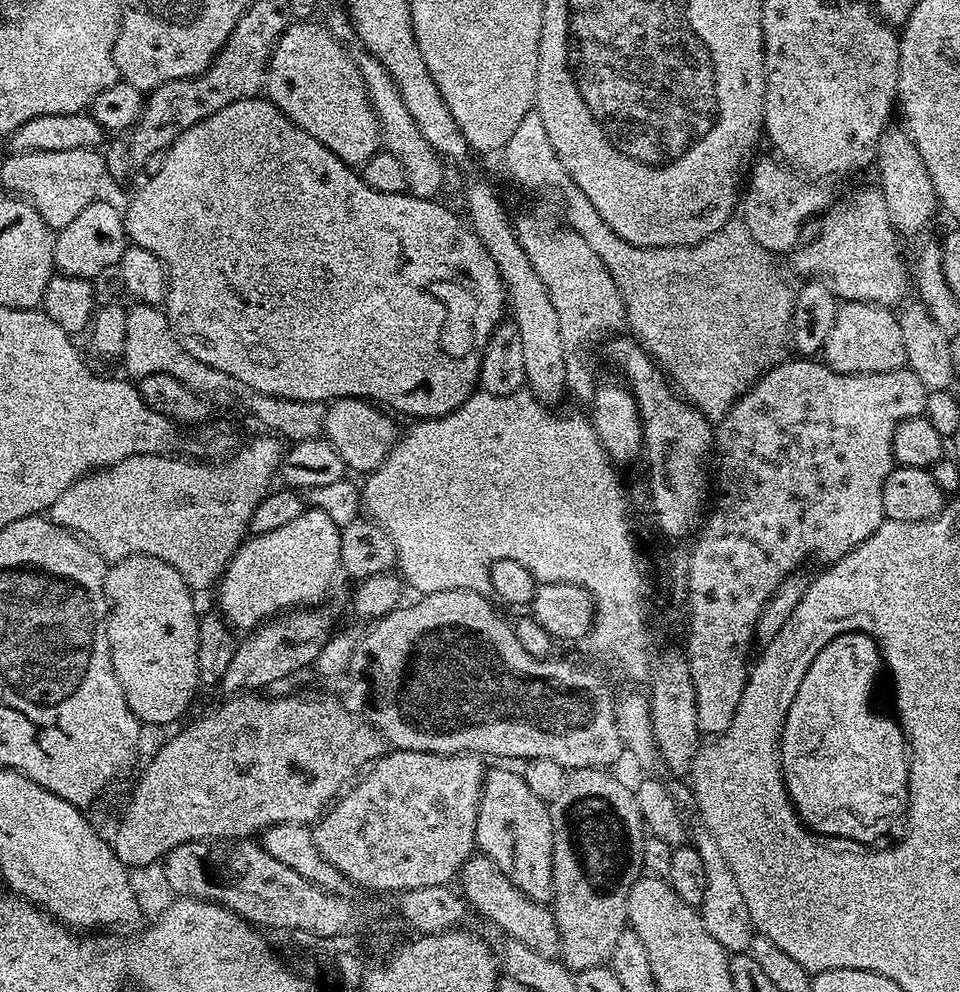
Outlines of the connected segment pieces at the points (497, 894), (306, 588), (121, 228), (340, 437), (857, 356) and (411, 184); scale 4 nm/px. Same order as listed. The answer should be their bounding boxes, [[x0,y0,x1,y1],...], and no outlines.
[[458,854,560,957],[218,506,340,630],[53,198,130,280],[322,398,398,474],[822,301,908,376],[359,58,445,200]]

